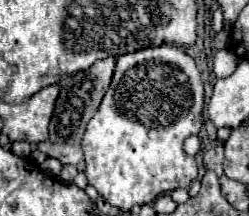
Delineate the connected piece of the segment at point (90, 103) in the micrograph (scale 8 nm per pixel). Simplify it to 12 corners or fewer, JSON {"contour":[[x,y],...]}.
{"contour":[[116,57],[60,83],[42,153],[86,169],[82,135]]}

